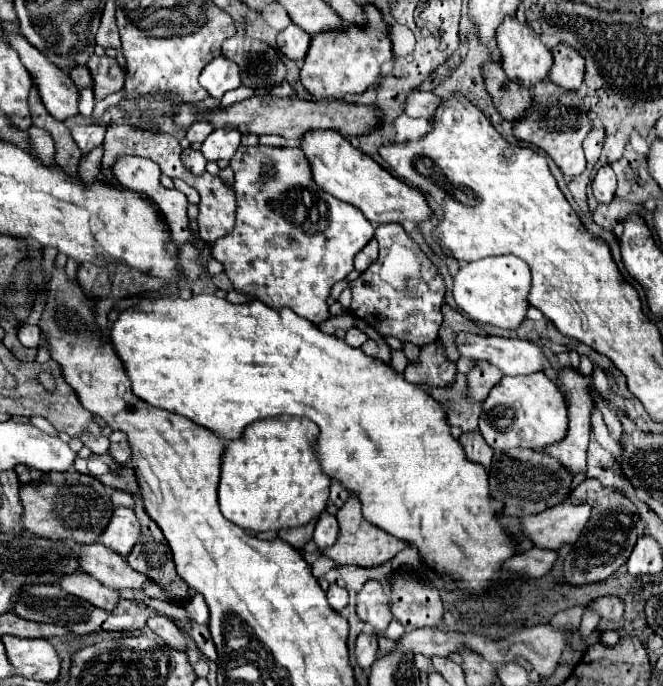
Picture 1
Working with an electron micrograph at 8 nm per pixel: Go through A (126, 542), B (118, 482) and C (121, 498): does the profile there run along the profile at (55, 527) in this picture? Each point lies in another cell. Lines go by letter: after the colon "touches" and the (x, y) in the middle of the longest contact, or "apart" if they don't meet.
A: touches (108, 525)
B: touches (94, 478)
C: touches (111, 499)

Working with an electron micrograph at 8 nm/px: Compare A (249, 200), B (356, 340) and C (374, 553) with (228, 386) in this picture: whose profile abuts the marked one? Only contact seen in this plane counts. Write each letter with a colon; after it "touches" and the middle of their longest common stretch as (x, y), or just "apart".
A: touches (288, 308)
B: touches (349, 344)
C: touches (376, 524)

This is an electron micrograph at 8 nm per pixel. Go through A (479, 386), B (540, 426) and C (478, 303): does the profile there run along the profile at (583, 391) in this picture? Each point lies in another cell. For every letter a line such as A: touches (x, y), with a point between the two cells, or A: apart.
A: apart
B: touches (567, 416)
C: apart

